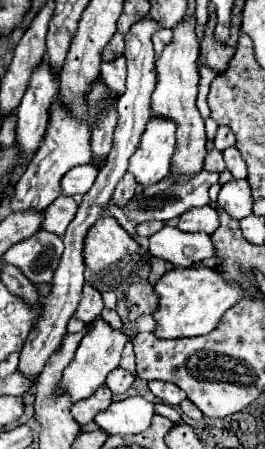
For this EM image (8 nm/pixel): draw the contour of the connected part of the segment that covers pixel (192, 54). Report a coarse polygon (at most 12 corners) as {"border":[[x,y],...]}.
{"border":[[195,19],[173,27],[157,59],[153,113],[177,123],[171,171],[195,175],[207,155],[195,107]]}

